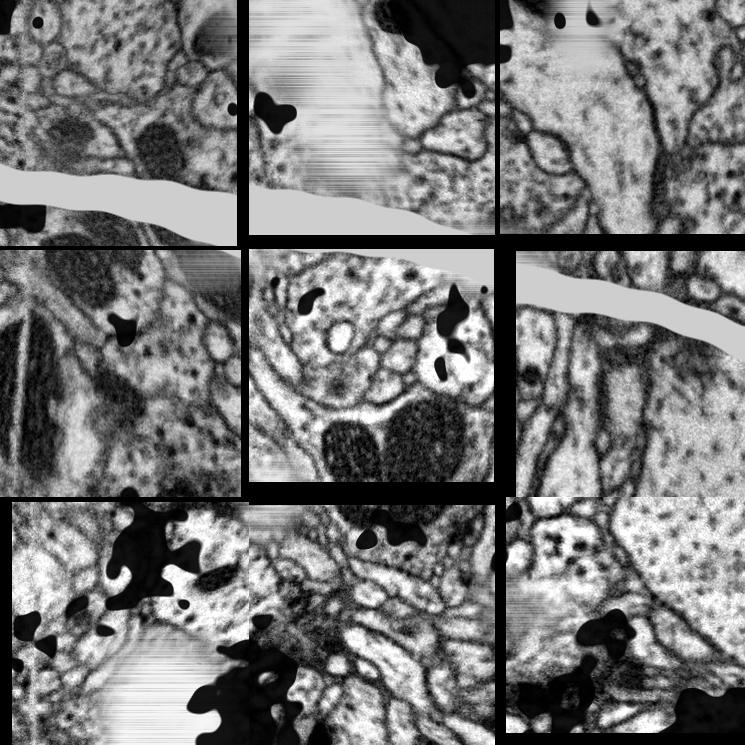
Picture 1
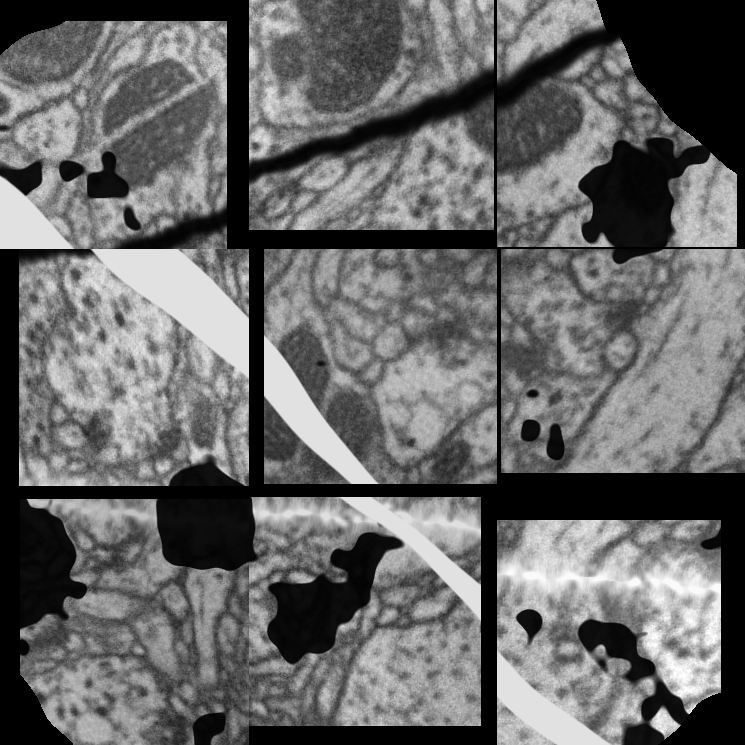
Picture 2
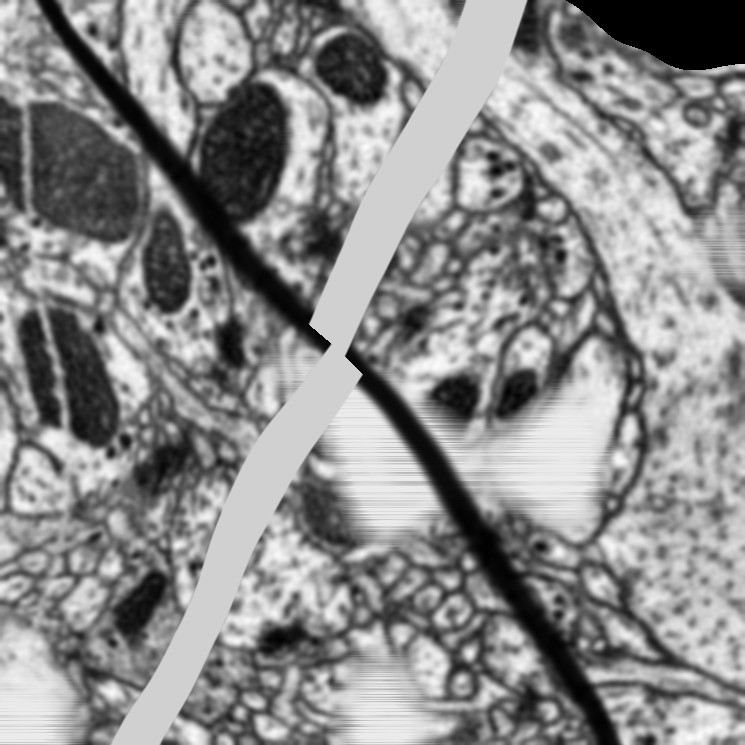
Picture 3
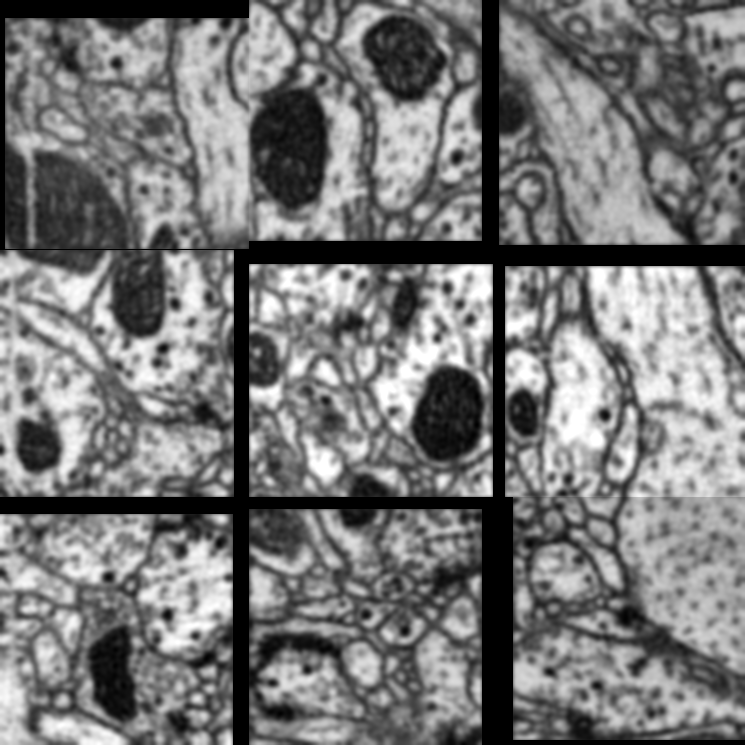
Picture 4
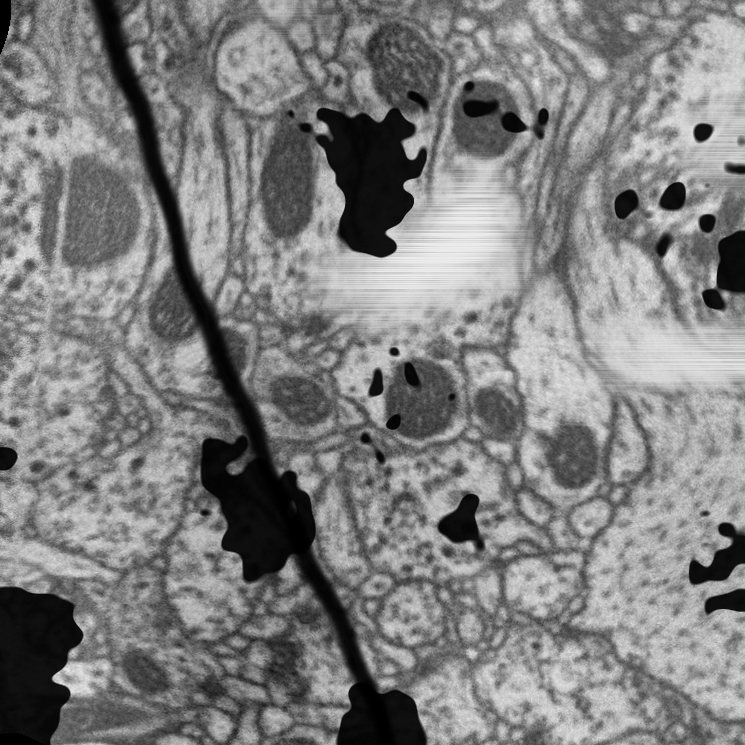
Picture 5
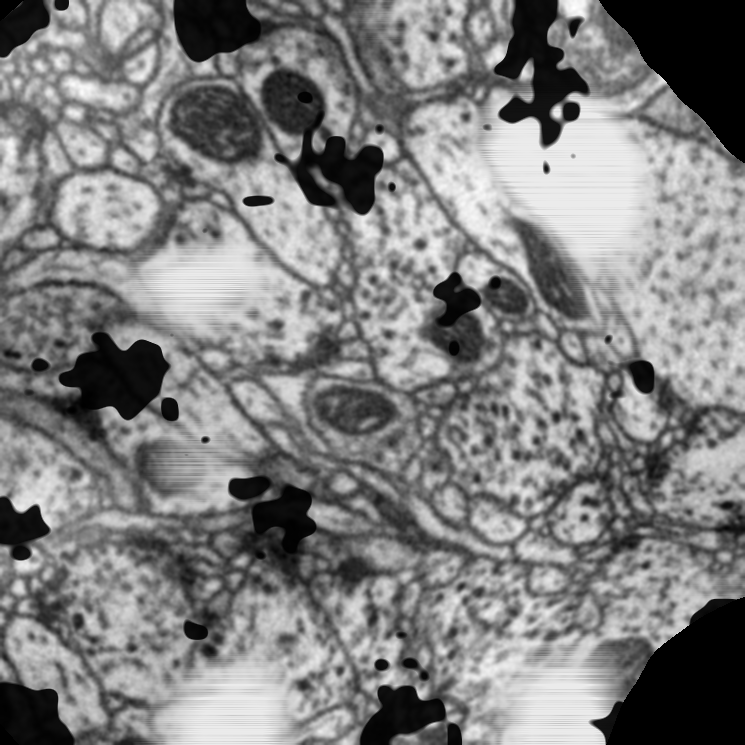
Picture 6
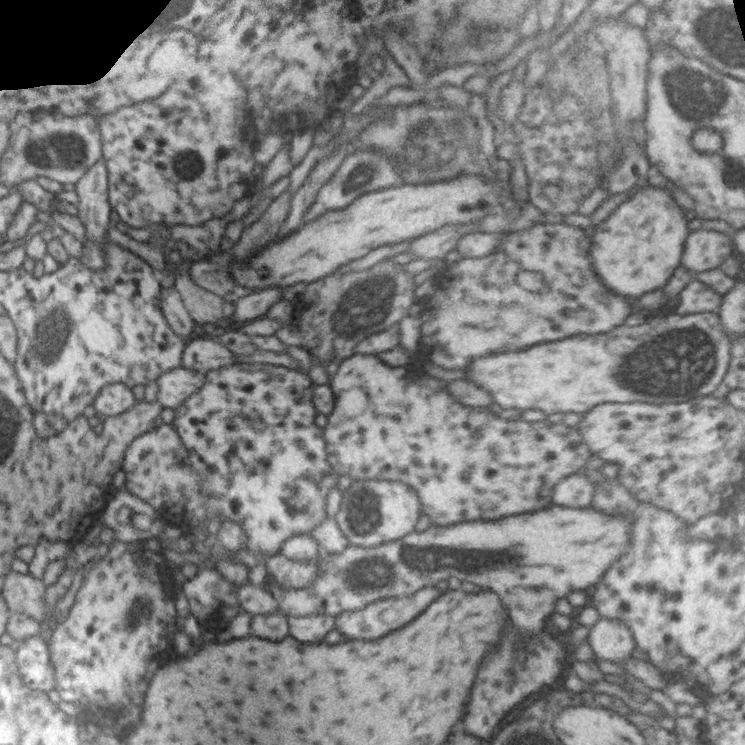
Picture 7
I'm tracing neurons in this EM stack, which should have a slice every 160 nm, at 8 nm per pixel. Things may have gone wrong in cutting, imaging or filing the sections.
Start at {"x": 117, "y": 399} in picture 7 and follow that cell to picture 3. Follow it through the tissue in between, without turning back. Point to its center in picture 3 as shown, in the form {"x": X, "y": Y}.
{"x": 434, "y": 669}

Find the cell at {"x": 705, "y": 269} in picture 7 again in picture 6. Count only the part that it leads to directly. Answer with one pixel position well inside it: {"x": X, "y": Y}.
{"x": 87, "y": 147}

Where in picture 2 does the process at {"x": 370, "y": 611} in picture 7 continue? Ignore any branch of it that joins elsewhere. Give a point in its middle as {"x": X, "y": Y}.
{"x": 441, "y": 602}

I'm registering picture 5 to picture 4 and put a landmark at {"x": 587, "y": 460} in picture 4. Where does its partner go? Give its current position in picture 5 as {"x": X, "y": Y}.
{"x": 581, "y": 456}

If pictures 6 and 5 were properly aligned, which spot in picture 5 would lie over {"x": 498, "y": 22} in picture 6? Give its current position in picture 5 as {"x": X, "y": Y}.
{"x": 690, "y": 199}

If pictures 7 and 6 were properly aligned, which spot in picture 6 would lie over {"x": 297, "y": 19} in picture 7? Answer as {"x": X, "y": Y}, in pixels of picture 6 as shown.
{"x": 92, "y": 624}

